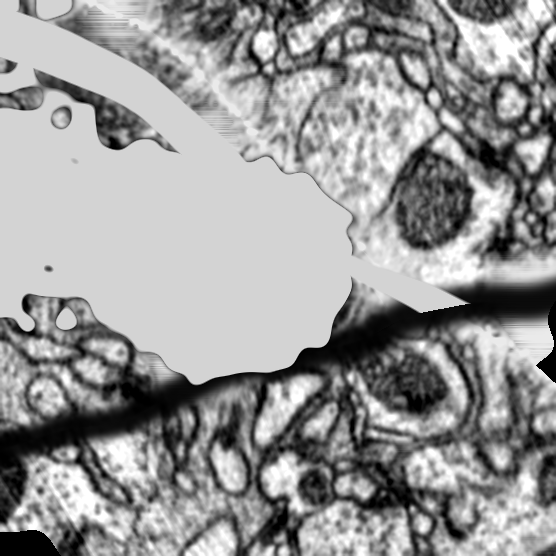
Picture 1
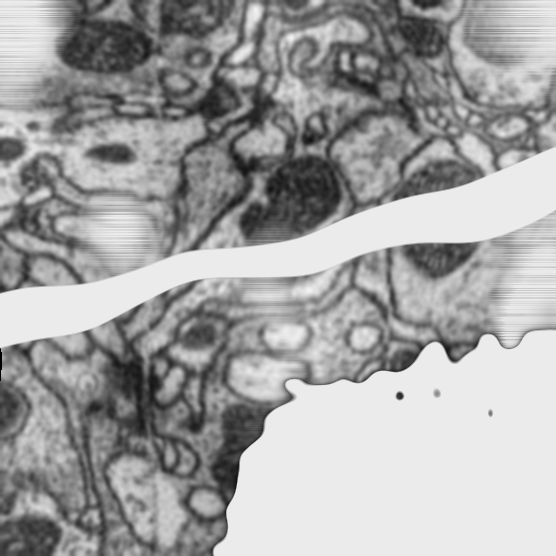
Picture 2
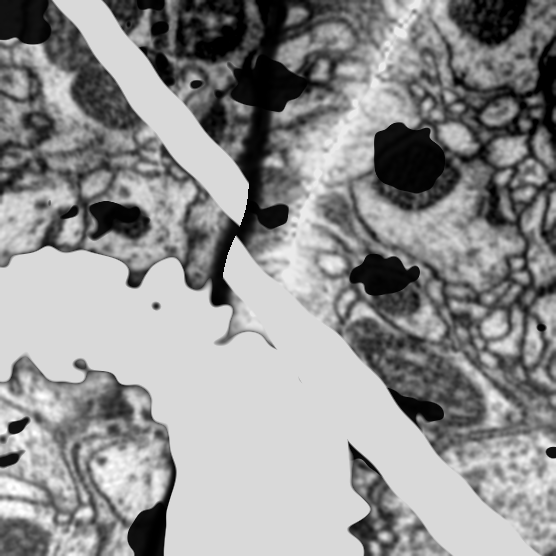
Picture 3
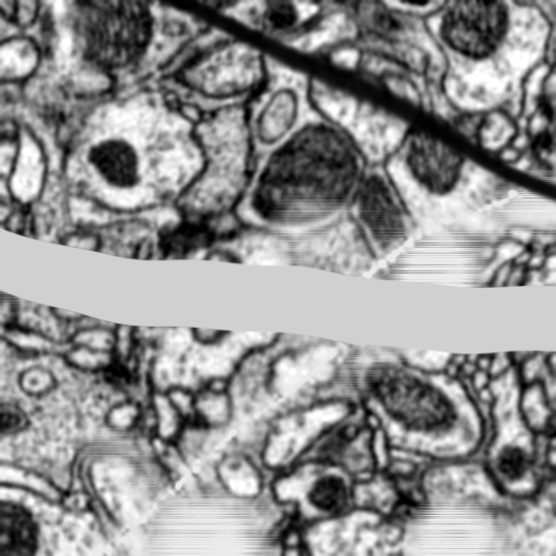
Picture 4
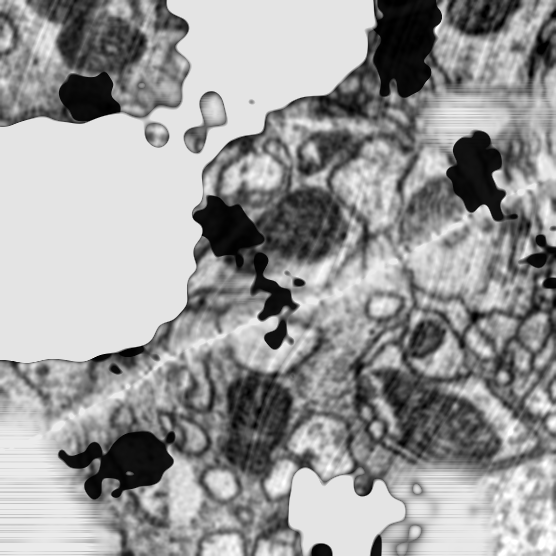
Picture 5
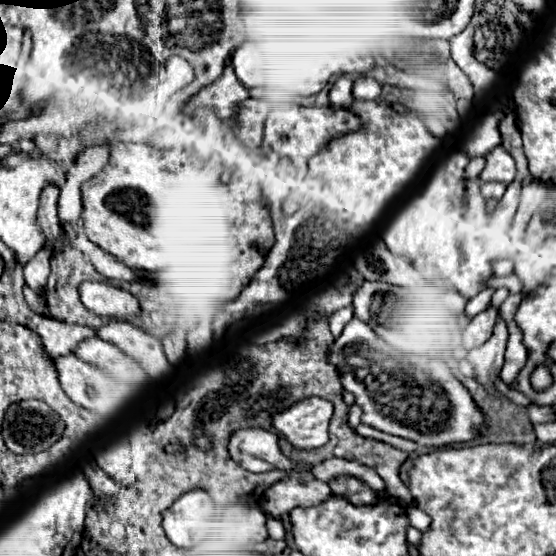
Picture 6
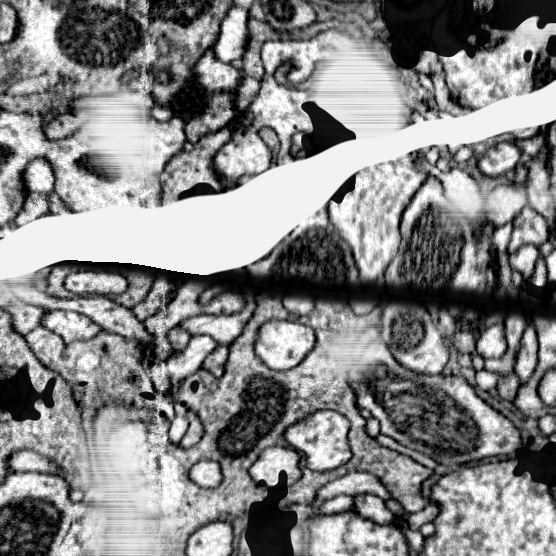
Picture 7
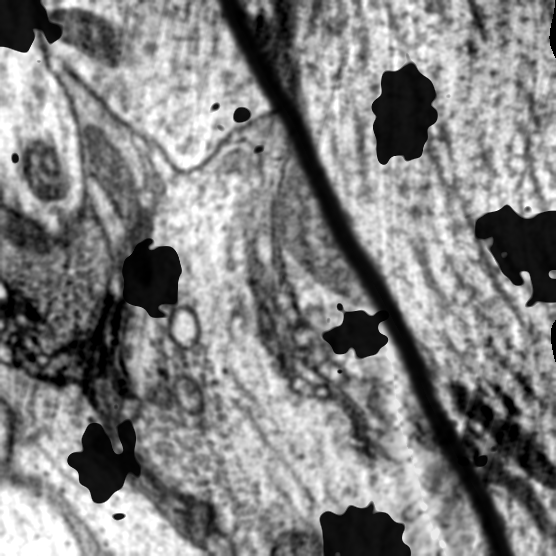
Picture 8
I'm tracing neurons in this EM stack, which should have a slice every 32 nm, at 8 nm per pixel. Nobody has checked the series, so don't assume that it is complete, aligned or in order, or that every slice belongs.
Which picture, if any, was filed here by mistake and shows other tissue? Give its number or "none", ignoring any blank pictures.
8

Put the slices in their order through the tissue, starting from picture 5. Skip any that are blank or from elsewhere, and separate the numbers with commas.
5, 2, 7, 3, 6, 1, 4

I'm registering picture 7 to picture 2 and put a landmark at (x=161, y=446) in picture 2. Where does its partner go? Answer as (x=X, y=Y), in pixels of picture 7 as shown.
(x=171, y=416)

